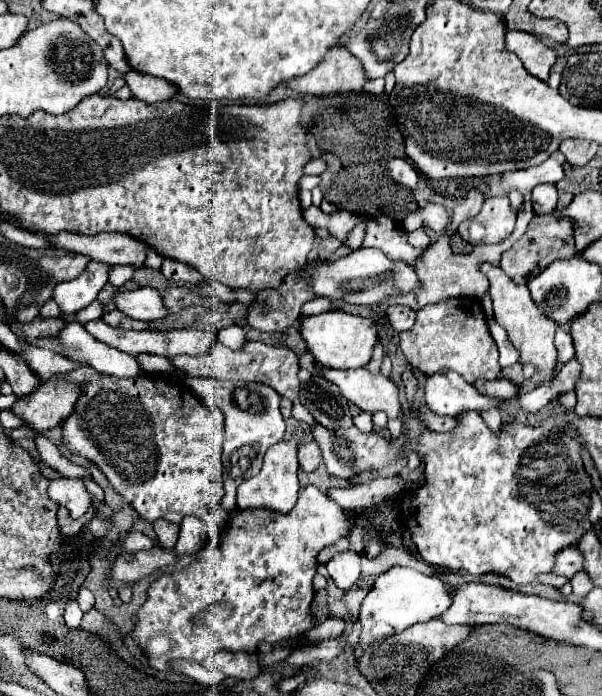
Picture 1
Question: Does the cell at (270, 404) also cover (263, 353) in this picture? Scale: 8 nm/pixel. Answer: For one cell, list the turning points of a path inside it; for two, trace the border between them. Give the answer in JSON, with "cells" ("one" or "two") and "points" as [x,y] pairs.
{"cells":"two","points":[[186,376],[261,382],[276,390],[281,397]]}

